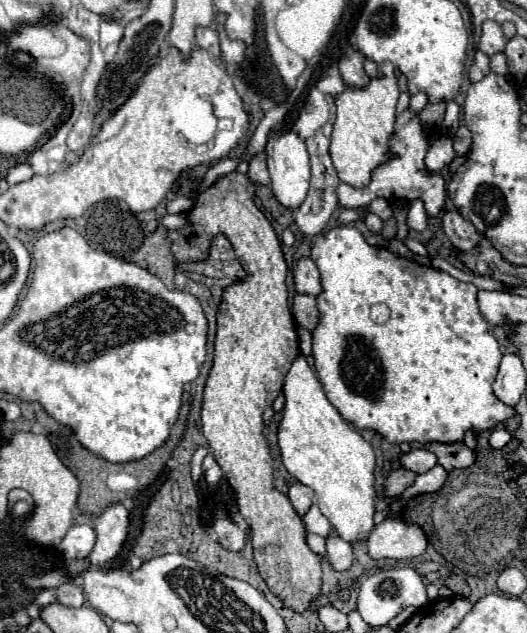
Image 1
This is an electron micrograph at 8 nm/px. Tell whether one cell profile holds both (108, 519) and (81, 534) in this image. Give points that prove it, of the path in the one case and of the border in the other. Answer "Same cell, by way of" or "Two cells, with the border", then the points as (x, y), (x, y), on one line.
Two cells, with the border (87, 559), (90, 556), (90, 553), (92, 552), (94, 545), (96, 544), (97, 537), (92, 522)

